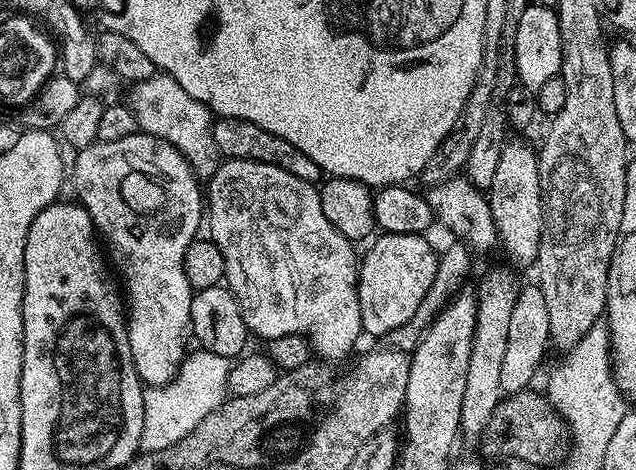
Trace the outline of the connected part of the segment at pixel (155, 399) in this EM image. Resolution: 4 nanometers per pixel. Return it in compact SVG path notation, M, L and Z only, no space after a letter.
M205 348L192 350L174 379L167 385L148 386L143 392L145 415L142 417L142 435L139 446L144 451L164 450L189 435L206 415L225 401L229 395L227 383L232 366L230 358L214 355Z

